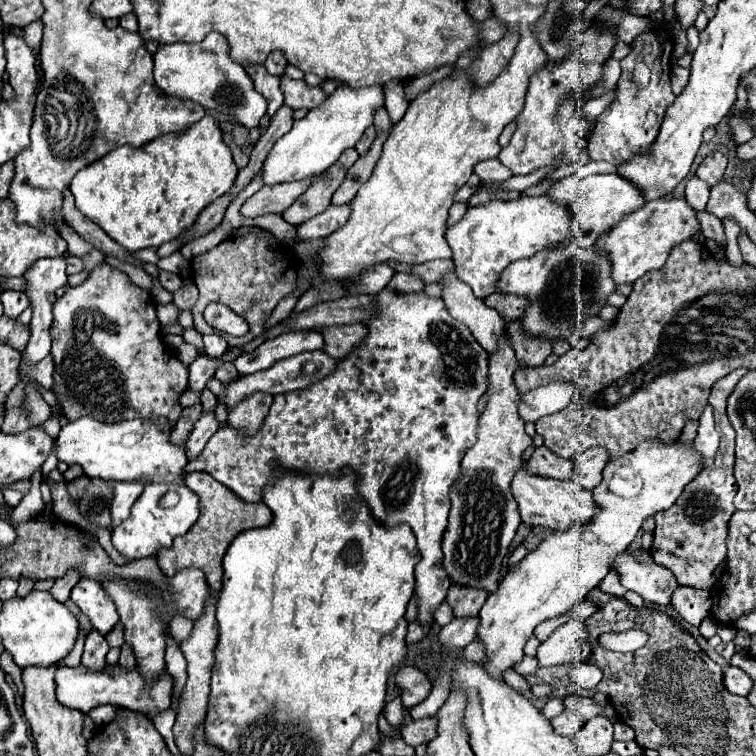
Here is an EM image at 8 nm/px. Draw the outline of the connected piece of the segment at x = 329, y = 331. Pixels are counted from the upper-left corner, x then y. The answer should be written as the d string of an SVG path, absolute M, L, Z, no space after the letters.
M361 322L345 324L345 326L329 326L325 328L325 352L329 356L335 356L343 360L351 348L355 348L363 336L367 334L367 328Z

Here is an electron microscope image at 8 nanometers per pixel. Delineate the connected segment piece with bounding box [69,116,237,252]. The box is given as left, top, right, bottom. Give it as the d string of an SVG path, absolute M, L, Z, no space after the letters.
M205 116L177 136L163 134L139 148L133 146L115 148L105 158L99 158L93 164L79 170L73 176L69 190L75 196L79 212L83 212L89 220L99 224L127 252L135 252L149 246L159 248L161 244L189 230L195 224L201 210L233 186L235 176L237 166L233 162L231 148L223 142L223 134L219 126L213 122L213 118Z

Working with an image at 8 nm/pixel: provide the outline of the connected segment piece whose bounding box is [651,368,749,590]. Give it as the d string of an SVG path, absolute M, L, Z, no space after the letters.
M737 368L729 376L717 380L709 394L709 404L715 412L715 426L721 436L721 446L715 454L715 462L709 468L703 468L685 488L685 492L677 498L677 502L665 510L657 512L653 518L657 522L653 534L653 560L661 566L667 566L681 586L709 590L715 580L715 568L727 558L727 524L735 512L733 498L737 494L737 484L733 476L735 464L735 432L727 420L727 398L737 386L737 382L747 374L747 368Z

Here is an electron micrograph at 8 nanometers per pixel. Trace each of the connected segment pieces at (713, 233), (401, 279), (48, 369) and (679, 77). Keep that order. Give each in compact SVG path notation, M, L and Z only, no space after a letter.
M695 212L695 214L697 214L697 220L701 224L701 232L705 234L705 238L711 238L711 240L717 240L717 242L725 244L725 232L723 232L721 220L717 220L709 212Z
M395 274L389 282L389 286L397 292L421 292L425 284L415 274Z
M45 356L45 360L41 360L41 364L33 368L33 376L45 390L51 390L53 388L53 356Z
M673 66L671 70L671 84L673 84L673 94L679 96L683 92L683 88L687 86L689 78L689 68L681 68L681 66Z

